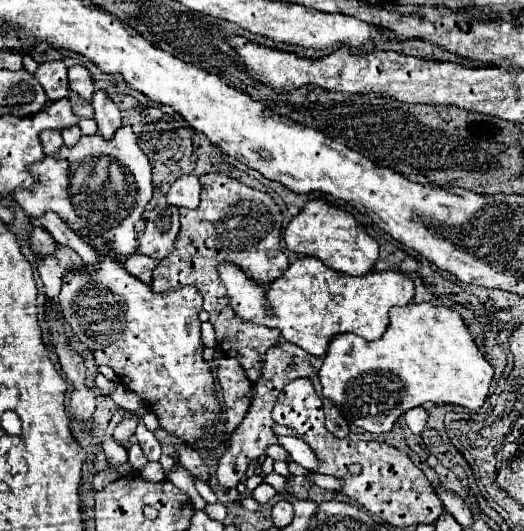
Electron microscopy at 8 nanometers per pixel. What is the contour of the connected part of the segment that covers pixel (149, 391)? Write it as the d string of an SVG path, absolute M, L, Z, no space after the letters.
M98 253L98 261L98 267L86 265L84 269L72 267L66 271L62 291L58 295L58 305L66 323L78 341L94 355L96 365L112 367L124 387L138 393L150 405L164 431L180 437L186 445L196 445L206 435L206 429L220 421L214 377L210 373L210 365L202 359L204 345L200 341L198 321L198 313L202 309L200 291L196 287L176 287L164 293L154 293L146 283L132 277L122 263L110 257L110 253Z

